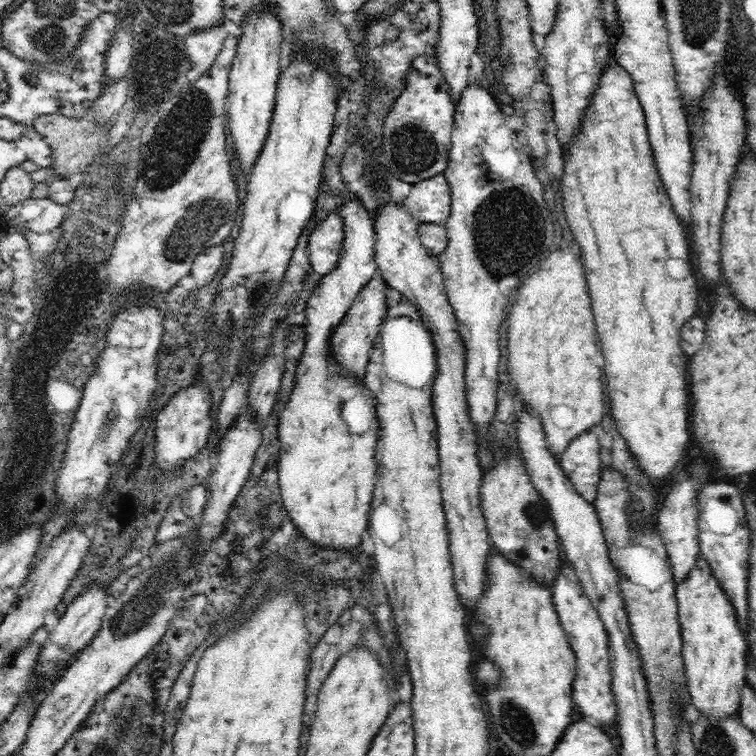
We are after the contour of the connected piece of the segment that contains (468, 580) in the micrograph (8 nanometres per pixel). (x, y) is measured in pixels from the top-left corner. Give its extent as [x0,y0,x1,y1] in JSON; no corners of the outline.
[373,204,492,609]

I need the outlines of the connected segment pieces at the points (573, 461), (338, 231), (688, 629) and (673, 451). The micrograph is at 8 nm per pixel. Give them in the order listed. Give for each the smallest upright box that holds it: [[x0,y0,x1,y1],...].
[[559,430,603,503],[309,212,344,275],[676,555,749,717],[559,59,698,482]]

